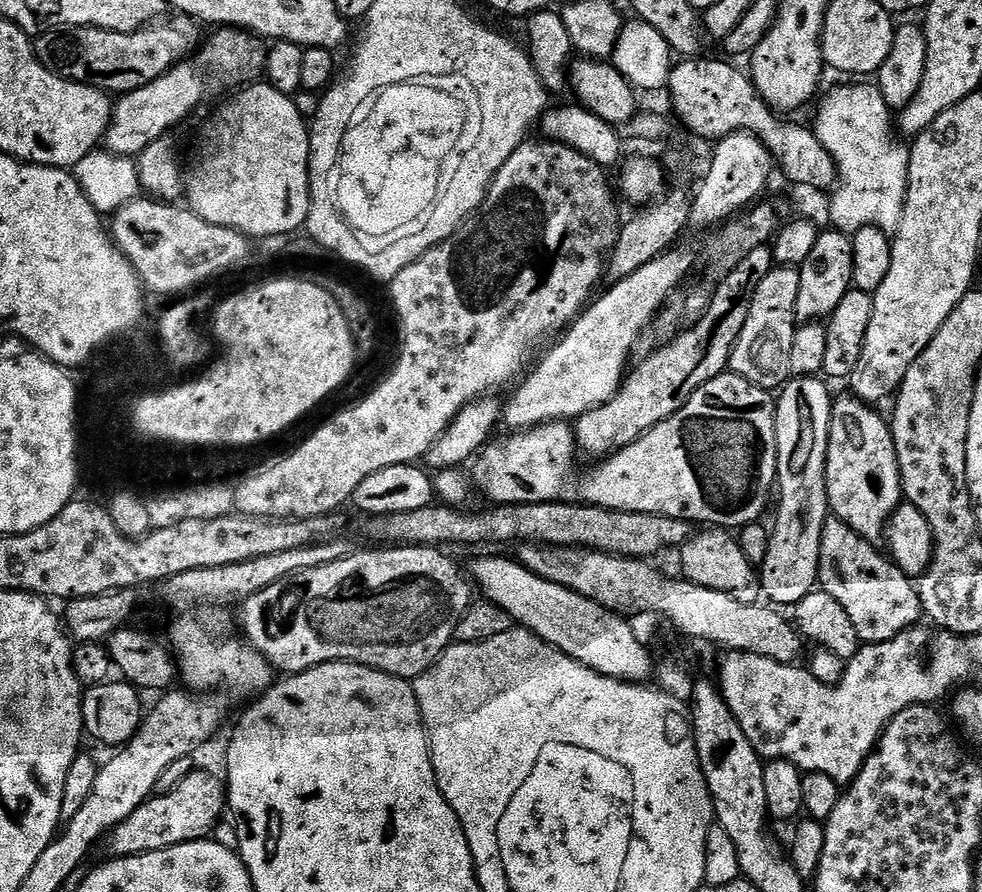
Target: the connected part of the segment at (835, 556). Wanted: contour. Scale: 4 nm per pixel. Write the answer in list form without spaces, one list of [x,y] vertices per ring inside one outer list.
[[[828,522],[821,536],[821,556],[819,570],[819,587],[830,598],[842,602],[842,610],[850,614],[850,622],[854,622],[854,630],[858,630],[864,644],[881,644],[893,640],[907,628],[917,627],[922,620],[920,593],[917,585],[902,570],[892,563],[883,551],[875,552],[873,545],[863,540],[857,532],[844,527],[839,522]]]

